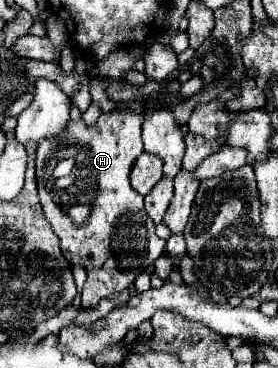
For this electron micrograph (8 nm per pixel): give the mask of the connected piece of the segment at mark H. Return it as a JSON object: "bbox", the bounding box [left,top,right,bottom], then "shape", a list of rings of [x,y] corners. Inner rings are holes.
{"bbox":[35,107,165,311],"shape":[[[117,107],[101,113],[93,125],[87,125],[83,119],[69,121],[57,137],[47,137],[37,143],[35,175],[41,207],[61,241],[65,259],[71,265],[83,265],[87,271],[87,281],[81,291],[83,311],[97,307],[101,299],[129,289],[135,277],[165,251],[165,241],[155,235],[155,223],[145,213],[143,197],[129,185],[133,161],[143,153],[141,123],[141,113]],[[69,159],[71,171],[63,177],[57,175],[59,163]],[[67,177],[71,177],[71,183],[61,185],[61,179]],[[73,205],[87,205],[91,209],[85,223],[77,225],[67,217]]]}

